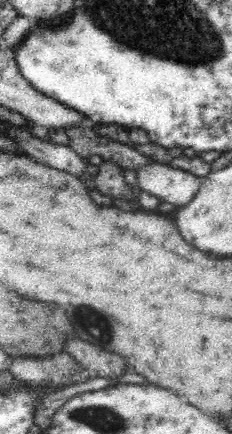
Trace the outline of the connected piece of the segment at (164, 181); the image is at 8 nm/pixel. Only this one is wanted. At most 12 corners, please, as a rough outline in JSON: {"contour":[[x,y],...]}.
{"contour":[[146,163],[137,184],[165,208],[188,205],[204,177]]}

